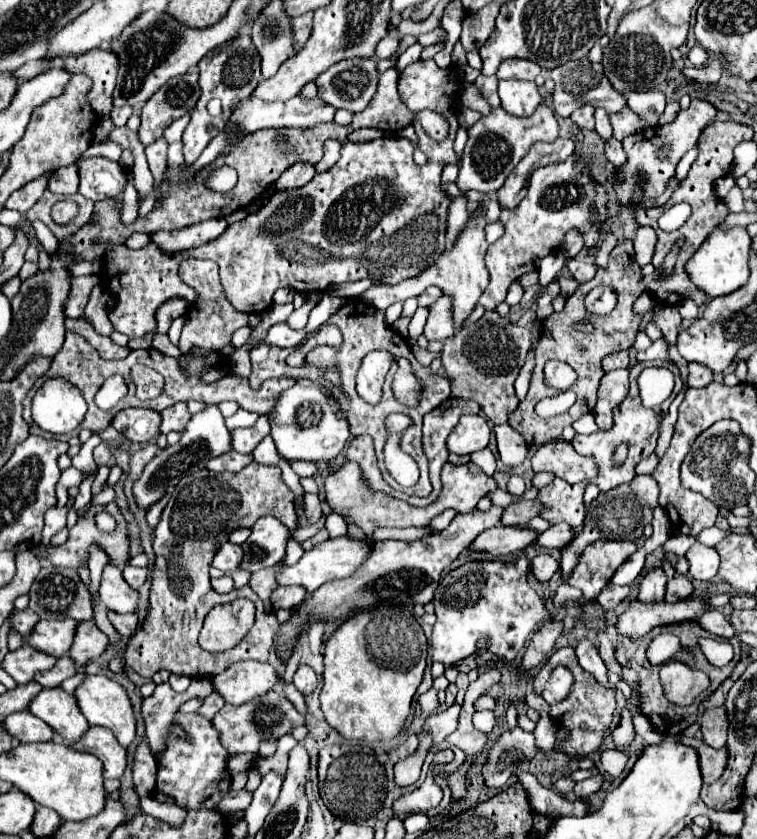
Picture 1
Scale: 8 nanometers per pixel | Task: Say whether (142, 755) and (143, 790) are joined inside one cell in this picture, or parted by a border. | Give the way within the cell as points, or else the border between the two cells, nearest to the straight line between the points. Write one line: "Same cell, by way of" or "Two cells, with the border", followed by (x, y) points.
Same cell, by way of (150, 764)

